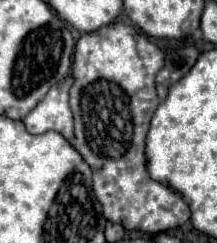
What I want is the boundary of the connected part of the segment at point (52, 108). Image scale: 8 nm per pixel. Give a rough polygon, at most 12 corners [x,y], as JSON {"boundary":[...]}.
{"boundary":[[74,79],[56,83],[32,109],[30,133],[58,131],[68,141],[74,121],[68,91]]}

